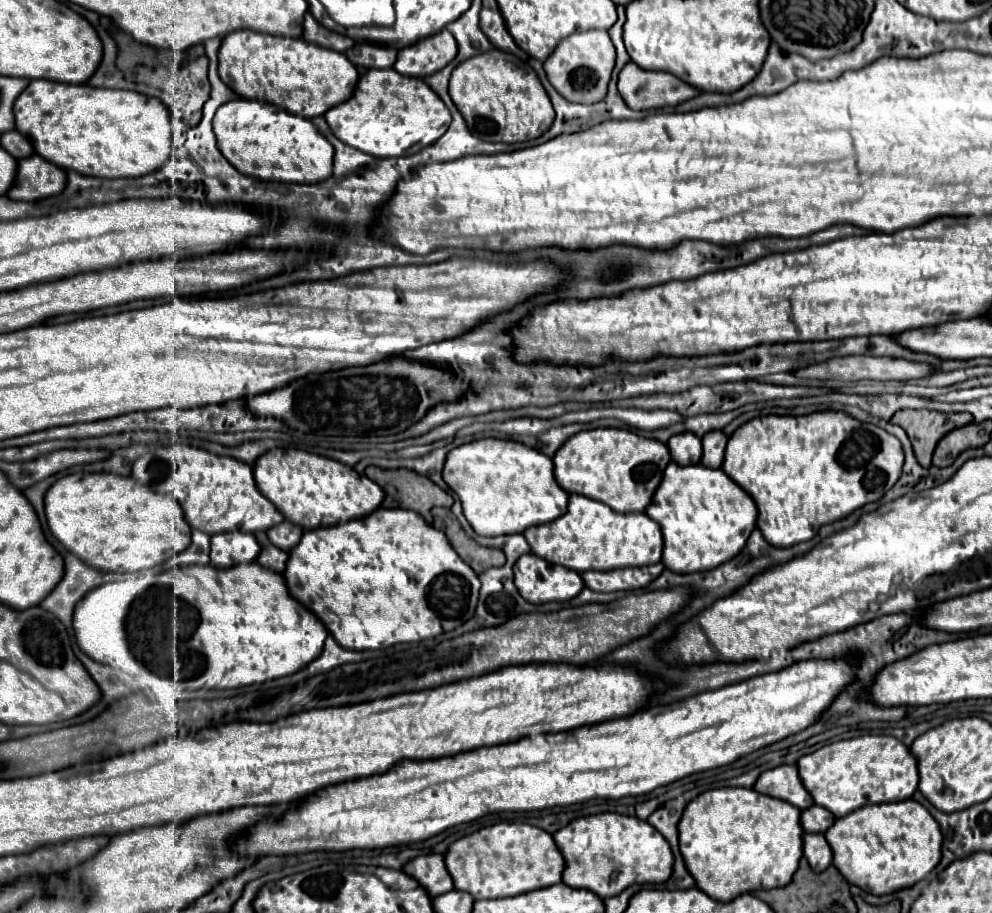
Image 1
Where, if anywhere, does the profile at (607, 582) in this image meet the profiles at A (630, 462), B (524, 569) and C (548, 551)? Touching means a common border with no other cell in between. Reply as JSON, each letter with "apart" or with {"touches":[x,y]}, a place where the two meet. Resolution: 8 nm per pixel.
{"A":"apart","B":{"touches":[582,579]},"C":{"touches":[640,566]}}

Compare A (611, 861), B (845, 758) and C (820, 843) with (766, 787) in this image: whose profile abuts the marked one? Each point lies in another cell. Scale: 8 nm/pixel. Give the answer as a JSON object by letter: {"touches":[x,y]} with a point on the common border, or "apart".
{"A":"apart","B":{"touches":[803,784]},"C":"apart"}

